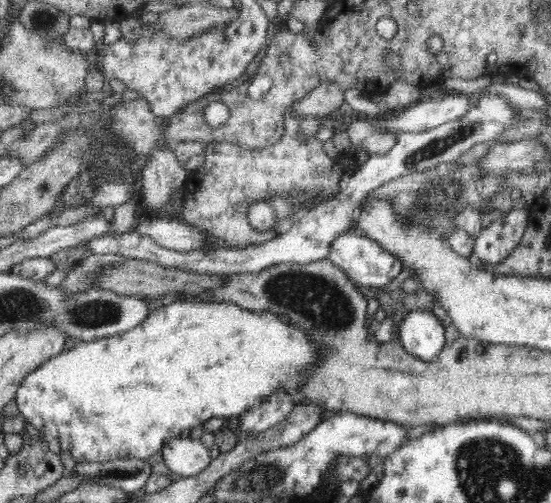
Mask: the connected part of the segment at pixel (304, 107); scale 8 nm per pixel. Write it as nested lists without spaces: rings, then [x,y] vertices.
[[[326,82],[296,100],[292,105],[292,112],[296,112],[296,116],[312,116],[322,120],[338,110],[344,101],[344,91],[340,86]]]

